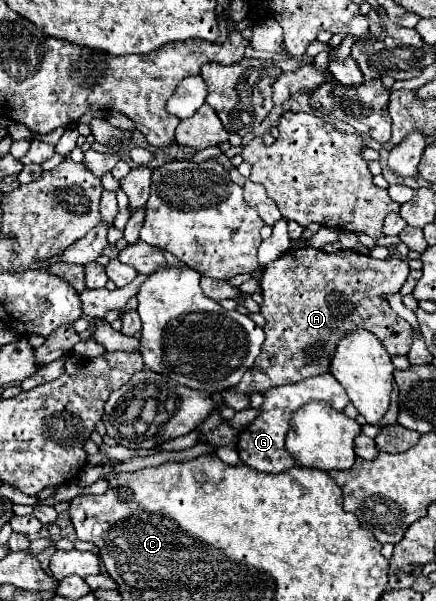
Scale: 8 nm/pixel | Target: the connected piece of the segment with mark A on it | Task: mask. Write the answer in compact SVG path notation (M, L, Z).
M315 248L287 250L283 256L269 262L263 270L263 276L261 276L263 304L261 304L259 312L267 320L267 324L263 328L265 342L263 342L261 354L257 356L253 368L249 368L249 372L245 372L241 382L237 386L233 386L231 390L243 392L243 394L253 394L253 392L263 394L281 384L301 382L311 376L327 374L333 352L335 352L341 336L347 336L349 332L355 332L355 330L373 332L391 356L407 354L413 344L413 328L409 322L399 318L389 306L389 298L401 290L407 276L409 276L409 266L399 256L389 256L387 260L377 260L367 254L359 254L355 250L339 250L333 254L327 254L327 252L315 250Z

